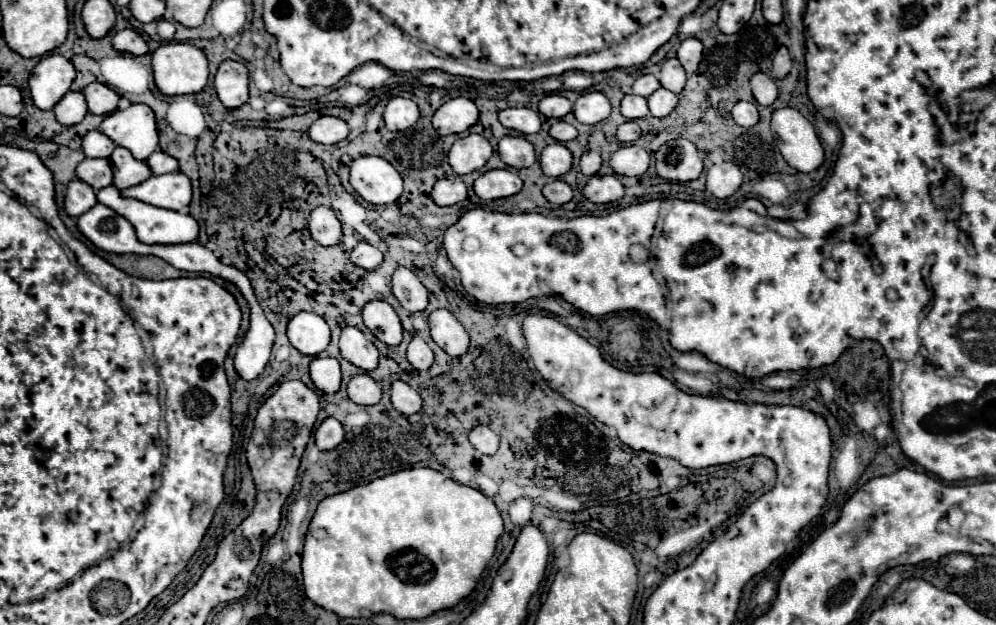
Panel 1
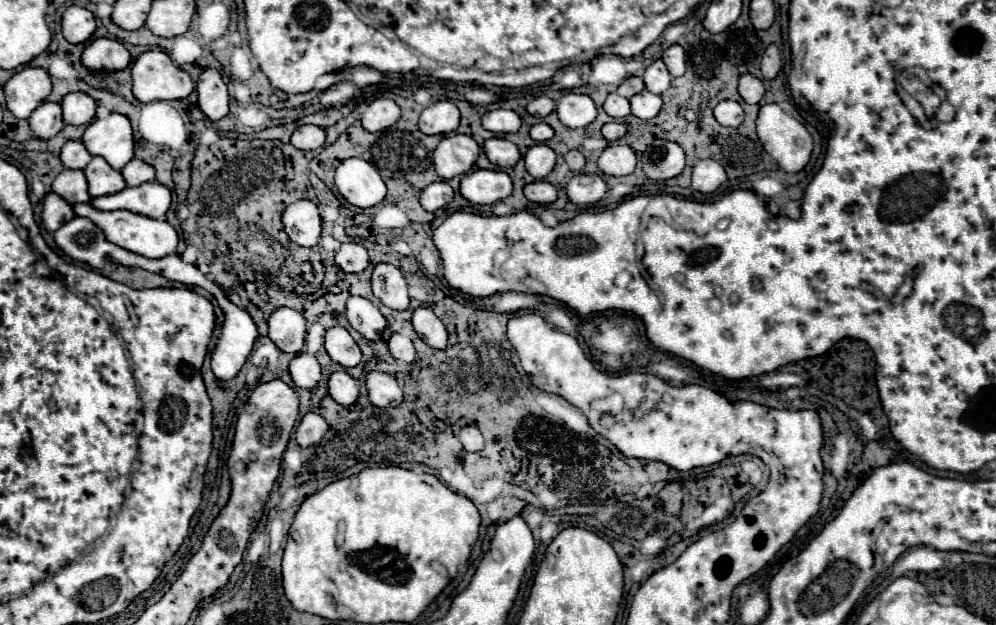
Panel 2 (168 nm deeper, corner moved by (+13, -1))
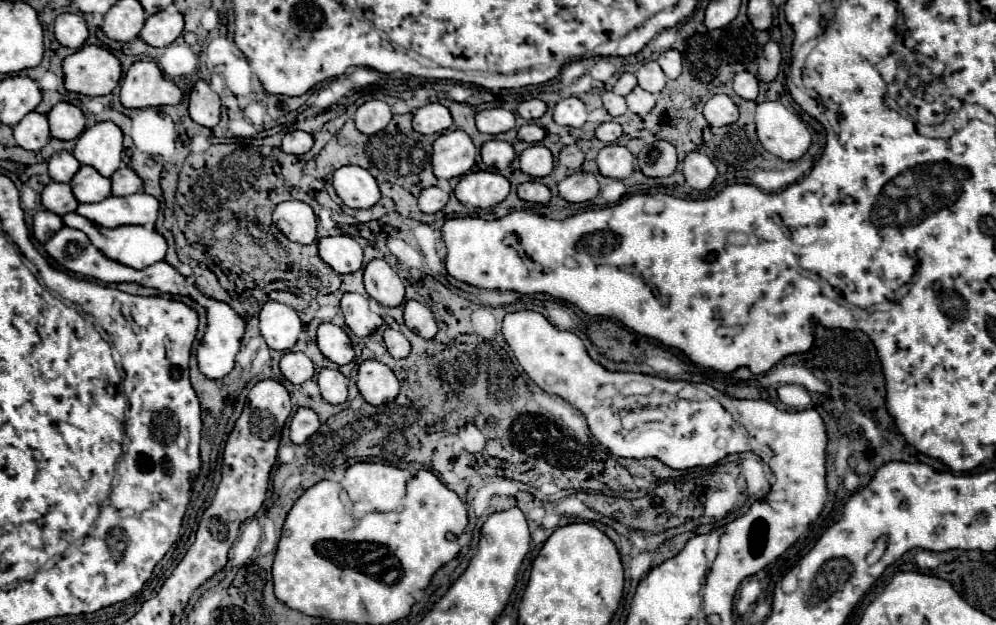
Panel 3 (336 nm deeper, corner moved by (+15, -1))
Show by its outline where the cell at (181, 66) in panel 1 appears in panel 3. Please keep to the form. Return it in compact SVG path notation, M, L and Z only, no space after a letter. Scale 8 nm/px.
M137 60L121 84L121 104L125 108L147 108L179 104L183 92L169 80L153 60Z

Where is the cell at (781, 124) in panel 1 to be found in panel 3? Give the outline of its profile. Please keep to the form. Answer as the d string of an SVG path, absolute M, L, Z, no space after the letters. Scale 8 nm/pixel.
M781 102L757 104L755 124L763 148L781 160L799 160L811 146L807 126Z

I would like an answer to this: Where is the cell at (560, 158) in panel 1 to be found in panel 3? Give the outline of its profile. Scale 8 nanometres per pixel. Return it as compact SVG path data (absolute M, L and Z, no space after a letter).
M535 144L523 150L519 156L519 162L521 162L521 172L529 174L531 178L543 178L553 170L553 156L541 144Z

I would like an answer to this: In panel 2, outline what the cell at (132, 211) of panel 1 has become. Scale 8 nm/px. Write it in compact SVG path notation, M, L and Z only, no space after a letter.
M75 204L75 216L83 216L87 220L91 220L97 228L101 228L101 232L107 236L107 240L111 240L113 244L119 244L121 248L127 248L129 252L147 256L147 258L163 258L169 256L171 252L175 252L177 248L177 232L173 230L173 226L165 220L153 220L153 218L145 218L127 210L115 210L115 212L99 212L95 208L91 208L89 204Z

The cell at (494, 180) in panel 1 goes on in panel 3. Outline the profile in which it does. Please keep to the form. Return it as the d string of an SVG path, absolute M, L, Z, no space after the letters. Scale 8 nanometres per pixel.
M469 172L455 188L461 204L475 208L491 208L509 194L509 180L499 172Z

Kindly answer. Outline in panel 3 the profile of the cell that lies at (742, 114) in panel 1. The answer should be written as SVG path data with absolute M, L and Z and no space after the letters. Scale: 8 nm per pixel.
M717 94L717 96L713 96L713 98L705 104L703 116L707 118L707 122L709 122L711 126L727 126L727 124L737 122L739 110L737 110L735 102L733 102L729 96Z

